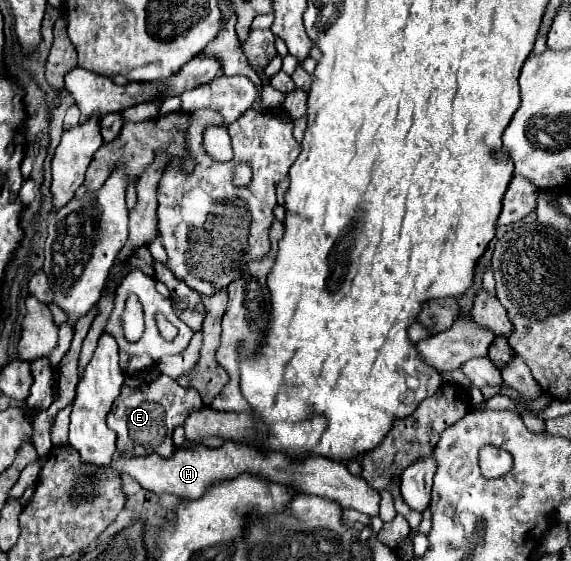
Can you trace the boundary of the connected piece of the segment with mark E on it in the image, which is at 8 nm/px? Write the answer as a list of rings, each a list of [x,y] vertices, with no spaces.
[[[158,375],[154,381],[142,383],[138,389],[128,385],[122,387],[116,399],[116,407],[112,409],[112,415],[118,419],[118,423],[108,423],[108,427],[118,435],[116,445],[120,451],[132,451],[138,455],[158,453],[168,457],[174,453],[172,431],[182,425],[192,411],[200,411],[202,407],[204,403],[196,391],[182,389],[178,381],[168,375]]]

